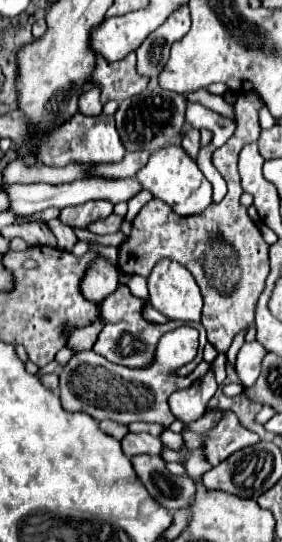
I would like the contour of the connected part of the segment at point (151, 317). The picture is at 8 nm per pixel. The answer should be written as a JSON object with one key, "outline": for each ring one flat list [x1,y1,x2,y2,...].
{"outline":[[149,303,145,305,143,308,143,317,153,323,165,323,169,321,167,317,162,315,159,311,157,311,155,308,153,308]]}

